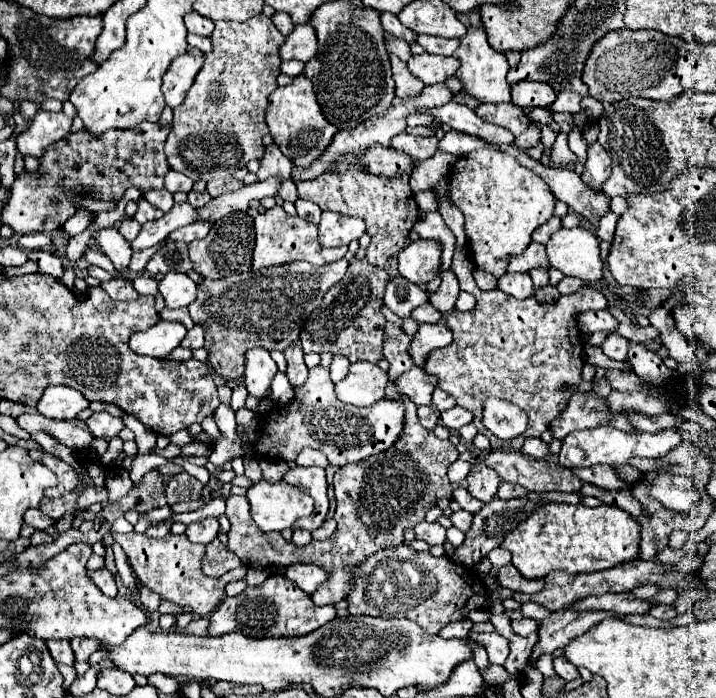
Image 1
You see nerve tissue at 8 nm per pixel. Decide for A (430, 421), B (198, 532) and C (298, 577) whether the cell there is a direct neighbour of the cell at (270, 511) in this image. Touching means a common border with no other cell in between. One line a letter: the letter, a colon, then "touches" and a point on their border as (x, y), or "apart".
A: apart
B: apart
C: apart

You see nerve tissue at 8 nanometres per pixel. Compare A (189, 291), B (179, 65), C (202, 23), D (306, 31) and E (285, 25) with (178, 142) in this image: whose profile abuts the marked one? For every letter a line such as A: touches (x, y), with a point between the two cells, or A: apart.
A: apart
B: touches (193, 82)
C: touches (213, 29)
D: touches (280, 48)
E: touches (277, 28)

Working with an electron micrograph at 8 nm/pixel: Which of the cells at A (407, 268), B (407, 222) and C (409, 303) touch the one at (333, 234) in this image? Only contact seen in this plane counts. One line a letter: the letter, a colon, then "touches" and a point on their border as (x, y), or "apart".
A: apart
B: touches (350, 215)
C: apart

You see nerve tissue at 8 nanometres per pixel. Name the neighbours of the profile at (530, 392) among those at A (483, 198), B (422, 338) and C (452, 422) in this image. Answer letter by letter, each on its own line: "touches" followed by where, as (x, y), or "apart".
A: touches (465, 235)
B: touches (442, 346)
C: touches (467, 410)

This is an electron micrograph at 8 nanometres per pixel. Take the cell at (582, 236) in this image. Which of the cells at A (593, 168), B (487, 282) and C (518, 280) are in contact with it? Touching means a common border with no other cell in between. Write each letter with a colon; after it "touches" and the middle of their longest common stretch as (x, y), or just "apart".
A: apart
B: apart
C: apart

